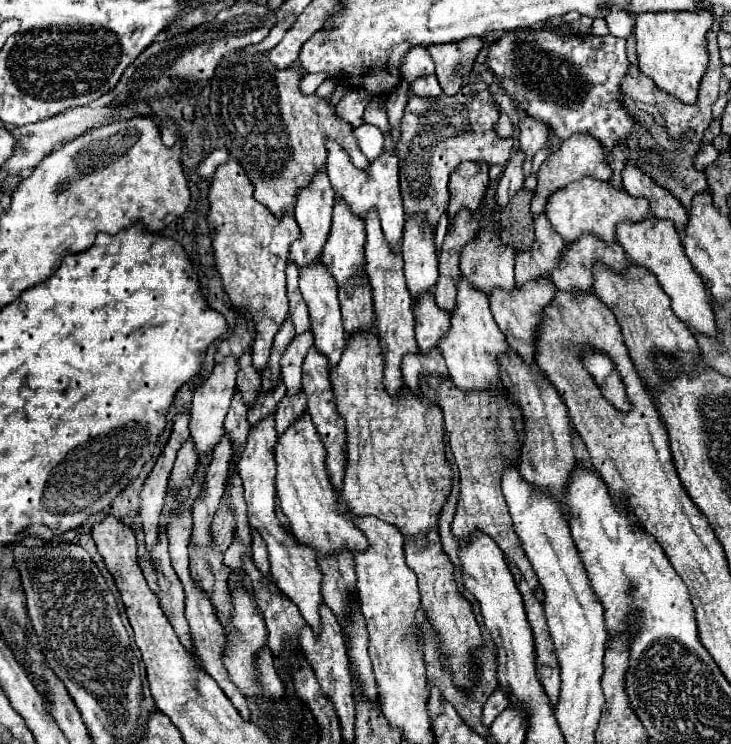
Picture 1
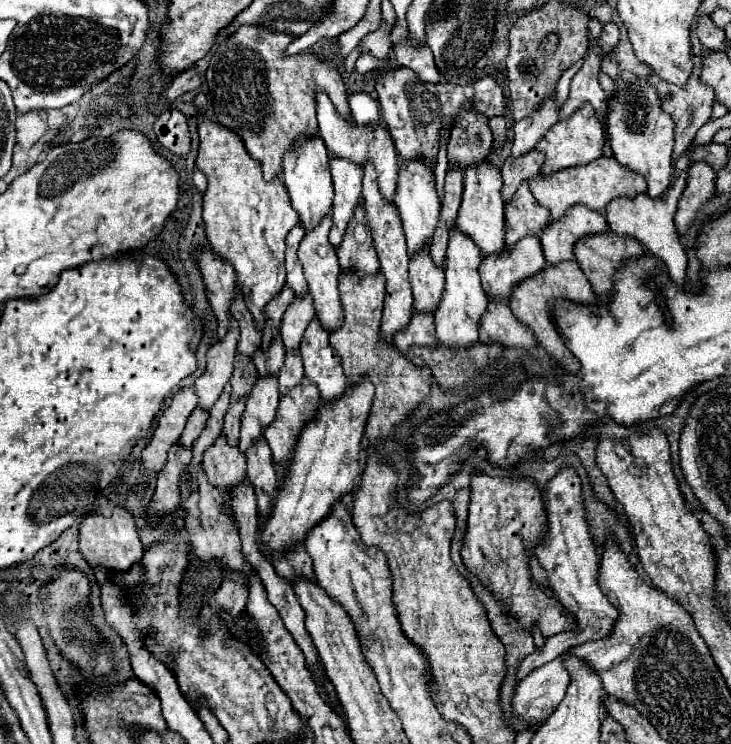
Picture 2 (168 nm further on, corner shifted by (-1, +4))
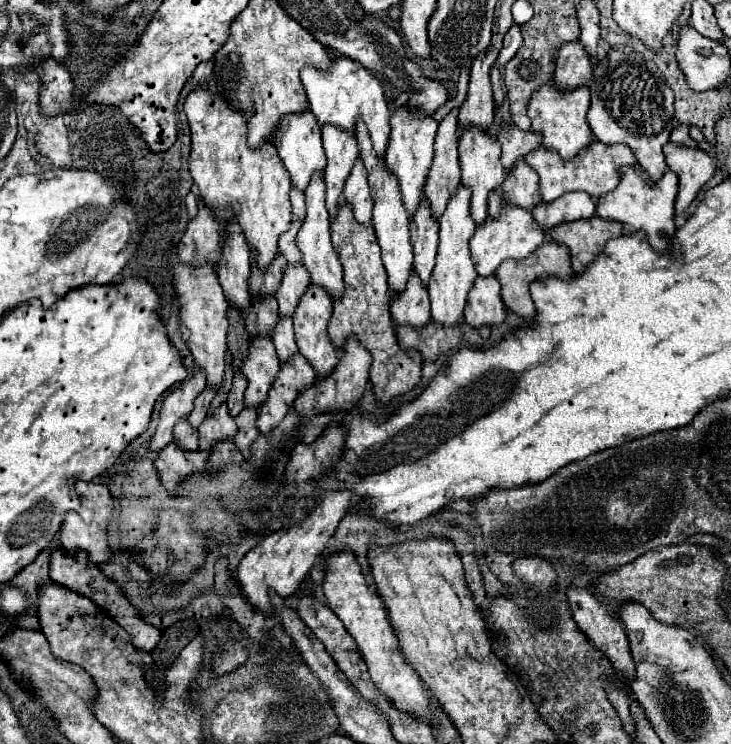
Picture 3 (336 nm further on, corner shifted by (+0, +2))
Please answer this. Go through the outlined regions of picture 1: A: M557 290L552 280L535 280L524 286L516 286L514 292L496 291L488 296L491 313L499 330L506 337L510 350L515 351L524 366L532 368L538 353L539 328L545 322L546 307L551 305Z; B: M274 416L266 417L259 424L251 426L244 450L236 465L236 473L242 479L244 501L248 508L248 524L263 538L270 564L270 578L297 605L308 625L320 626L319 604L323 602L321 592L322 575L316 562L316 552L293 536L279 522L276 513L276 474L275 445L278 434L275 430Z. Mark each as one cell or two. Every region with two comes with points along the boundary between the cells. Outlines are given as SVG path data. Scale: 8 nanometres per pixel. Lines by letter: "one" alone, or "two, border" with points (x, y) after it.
A: one
B: one

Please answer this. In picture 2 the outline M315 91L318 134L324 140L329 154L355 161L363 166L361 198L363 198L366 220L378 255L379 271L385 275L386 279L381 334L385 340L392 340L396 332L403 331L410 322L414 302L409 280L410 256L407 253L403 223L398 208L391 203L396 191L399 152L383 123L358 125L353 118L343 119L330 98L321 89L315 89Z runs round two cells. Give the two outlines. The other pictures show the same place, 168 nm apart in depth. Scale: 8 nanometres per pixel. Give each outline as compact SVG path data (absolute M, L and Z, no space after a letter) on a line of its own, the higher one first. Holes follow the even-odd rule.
M315 89L316 115L318 122L318 134L324 140L329 154L337 157L343 157L349 161L355 161L357 164L364 166L367 160L372 161L377 171L377 183L384 196L384 200L391 202L396 191L396 180L398 178L399 152L394 145L394 140L390 132L385 128L383 123L377 125L358 125L356 120L343 119L335 109L330 98L321 91Z
M367 160L363 166L362 195L366 220L374 240L380 270L386 279L386 294L381 319L381 334L392 340L396 332L403 331L410 322L413 313L413 291L409 280L410 256L407 253L407 242L404 234L400 212L396 205L384 200L377 183L377 171L372 161Z

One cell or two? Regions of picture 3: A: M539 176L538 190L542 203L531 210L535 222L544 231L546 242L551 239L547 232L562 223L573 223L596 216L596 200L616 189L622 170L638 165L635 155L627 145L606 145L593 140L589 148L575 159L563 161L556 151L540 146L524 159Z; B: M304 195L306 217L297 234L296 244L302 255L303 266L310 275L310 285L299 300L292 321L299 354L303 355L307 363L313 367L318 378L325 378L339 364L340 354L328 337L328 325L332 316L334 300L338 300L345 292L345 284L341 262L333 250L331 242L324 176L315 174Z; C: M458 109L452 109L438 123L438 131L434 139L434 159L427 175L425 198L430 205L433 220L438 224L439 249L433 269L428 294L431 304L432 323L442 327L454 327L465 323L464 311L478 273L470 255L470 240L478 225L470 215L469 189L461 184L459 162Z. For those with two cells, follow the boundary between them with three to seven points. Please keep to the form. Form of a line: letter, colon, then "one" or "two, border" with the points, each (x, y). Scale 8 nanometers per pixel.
A: two, border (595, 200), (583, 190), (578, 190), (561, 194), (548, 202), (542, 202)
B: two, border (310, 284), (320, 286), (333, 300)
C: two, border (461, 184), (448, 199), (446, 207), (437, 222)

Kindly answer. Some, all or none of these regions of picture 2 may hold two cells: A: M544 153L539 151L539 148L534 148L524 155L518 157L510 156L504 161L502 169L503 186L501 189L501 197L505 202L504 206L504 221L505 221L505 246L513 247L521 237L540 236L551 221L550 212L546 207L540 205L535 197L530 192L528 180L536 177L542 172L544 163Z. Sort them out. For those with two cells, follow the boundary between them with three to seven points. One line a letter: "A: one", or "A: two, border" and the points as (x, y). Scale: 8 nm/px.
A: two, border (527, 180), (525, 179), (517, 187), (511, 198), (505, 202)

